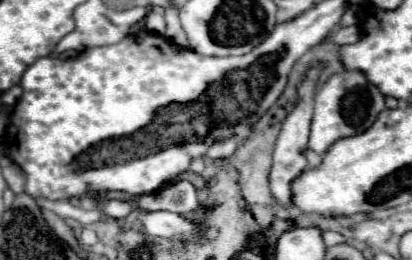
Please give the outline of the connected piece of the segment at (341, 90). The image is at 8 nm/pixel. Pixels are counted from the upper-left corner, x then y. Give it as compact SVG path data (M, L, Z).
M340 71L328 77L328 81L320 87L314 99L314 119L312 119L312 133L308 147L316 151L318 155L324 155L334 141L342 137L354 137L358 133L364 133L374 125L378 113L384 109L384 95L378 91L376 85L372 85L362 71Z

